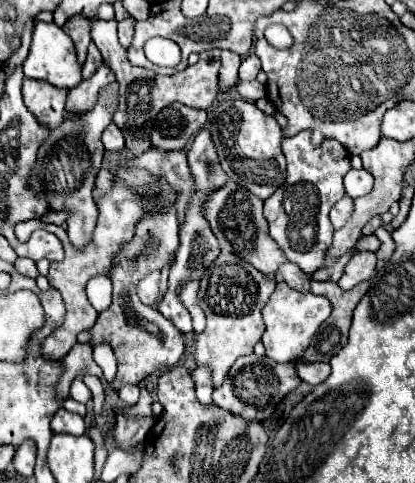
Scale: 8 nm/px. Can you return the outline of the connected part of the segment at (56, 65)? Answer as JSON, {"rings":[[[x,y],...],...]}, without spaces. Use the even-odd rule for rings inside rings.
{"rings":[[[37,21],[33,27],[33,41],[31,41],[29,55],[23,63],[23,73],[25,77],[45,79],[57,87],[65,87],[65,89],[75,87],[81,81],[81,67],[77,65],[77,55],[75,55],[71,37],[55,23]]]}

